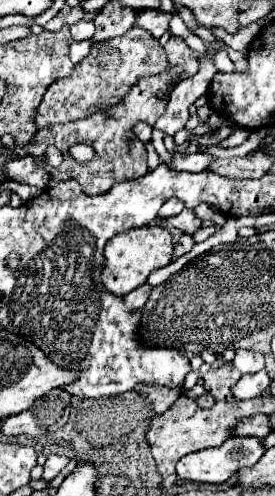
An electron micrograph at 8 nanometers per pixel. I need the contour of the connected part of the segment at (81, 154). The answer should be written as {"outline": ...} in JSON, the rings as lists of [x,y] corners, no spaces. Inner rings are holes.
{"outline":[[[77,145],[77,147],[73,147],[71,155],[73,155],[73,159],[77,159],[79,163],[85,163],[85,161],[93,159],[93,147],[85,147],[85,145]]]}

